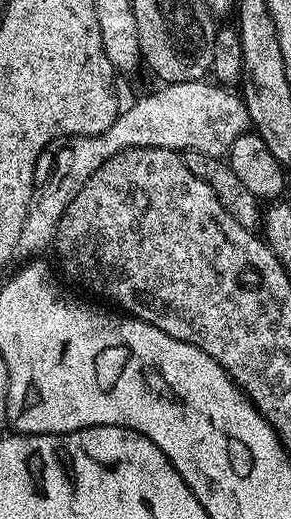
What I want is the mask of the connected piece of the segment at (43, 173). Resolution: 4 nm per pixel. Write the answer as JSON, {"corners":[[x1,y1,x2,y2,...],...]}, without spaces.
{"corners":[[208,80,199,81,175,81,165,83,154,93,149,93,146,97,138,99,134,105,129,105,120,110,117,118,107,127,107,131,96,133,90,137,59,137,49,142,37,156,37,161,33,164,33,198,29,201,29,209,25,212,23,225,19,231,16,252,22,253,25,259,34,255,41,255,53,244,53,236,57,234,57,224,73,201,78,190,83,183,96,169,105,162,108,157,114,157,117,153,122,153,124,149,138,149,139,147,159,147,160,149,172,149,174,151,184,151,194,149,203,151,212,157,224,158,229,152,229,148,235,143,235,139,250,128,249,112,245,102,232,88]]}

